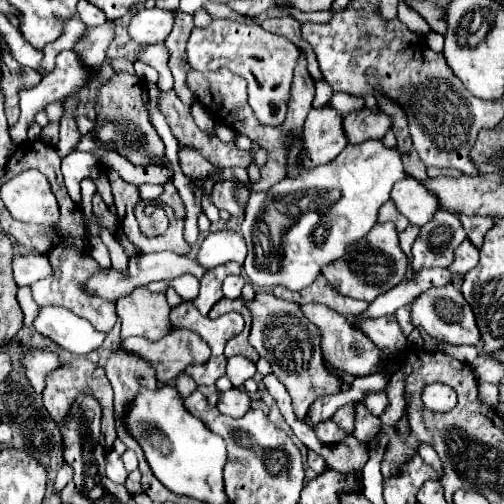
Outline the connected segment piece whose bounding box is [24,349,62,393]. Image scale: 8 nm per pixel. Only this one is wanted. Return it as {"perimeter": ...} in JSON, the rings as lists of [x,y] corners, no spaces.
{"perimeter":[[[34,349],[32,353],[28,353],[24,357],[24,367],[26,367],[26,375],[34,387],[34,391],[42,393],[44,389],[44,377],[58,369],[62,363],[60,359],[54,355],[54,353],[48,353],[48,351],[40,351],[40,349]]]}

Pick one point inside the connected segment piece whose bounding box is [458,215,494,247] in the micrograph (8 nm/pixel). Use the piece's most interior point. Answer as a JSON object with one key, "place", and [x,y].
{"place":[476,227]}

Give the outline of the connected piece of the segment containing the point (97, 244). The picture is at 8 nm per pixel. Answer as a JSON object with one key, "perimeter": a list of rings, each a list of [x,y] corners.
{"perimeter":[[[90,236],[89,243],[91,248],[91,255],[97,263],[103,267],[111,267],[111,260],[107,247],[104,245],[99,236]]]}

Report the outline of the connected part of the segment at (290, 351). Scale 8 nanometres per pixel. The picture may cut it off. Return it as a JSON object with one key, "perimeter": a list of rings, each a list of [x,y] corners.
{"perimeter":[[[258,293],[254,301],[246,303],[246,307],[252,313],[250,345],[260,353],[260,357],[264,357],[270,363],[272,373],[290,393],[294,415],[300,421],[308,415],[310,405],[318,397],[340,393],[342,379],[328,373],[324,367],[320,351],[320,329],[300,311],[296,303],[278,299],[272,293]]]}

